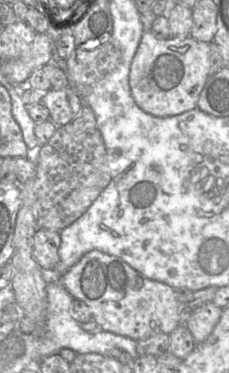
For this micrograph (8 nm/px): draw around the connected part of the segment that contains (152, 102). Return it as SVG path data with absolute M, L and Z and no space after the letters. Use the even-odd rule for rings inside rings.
M145 29L129 74L130 90L136 104L156 117L172 117L196 108L210 76L209 44L191 36L160 39L151 29Z

